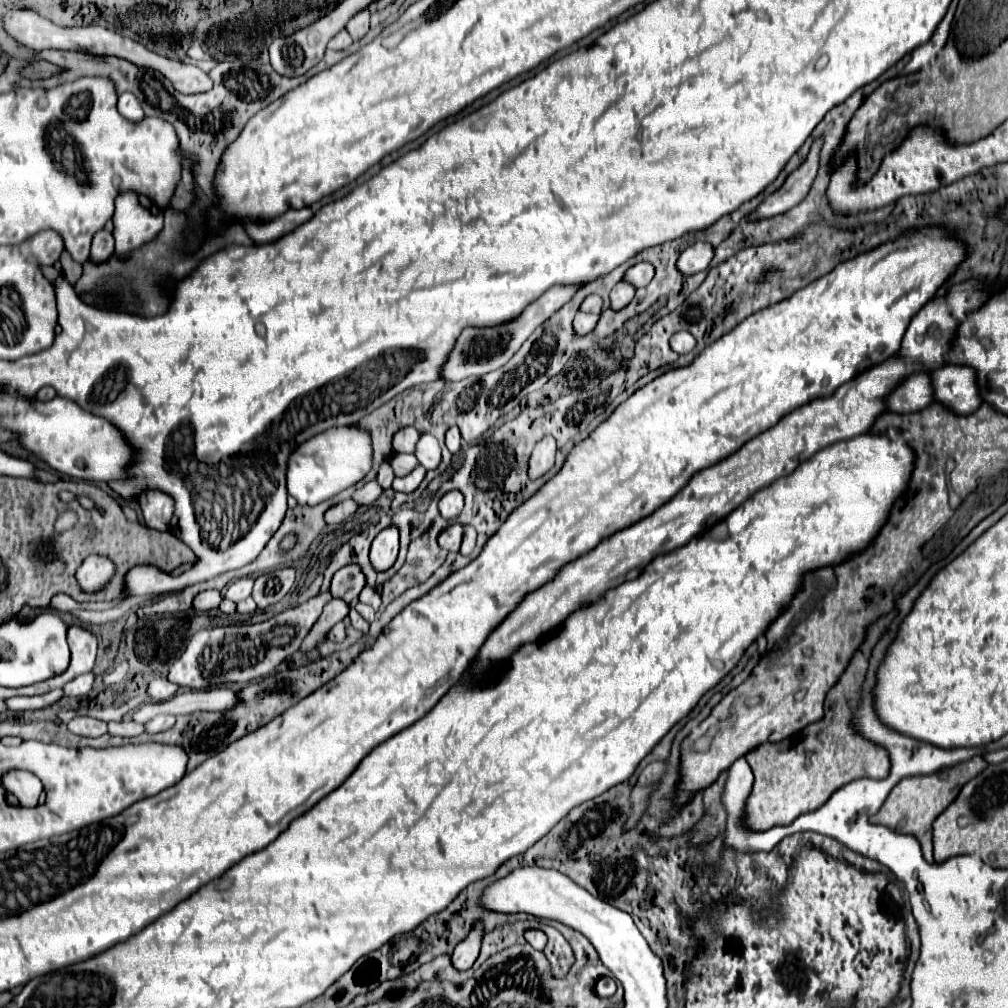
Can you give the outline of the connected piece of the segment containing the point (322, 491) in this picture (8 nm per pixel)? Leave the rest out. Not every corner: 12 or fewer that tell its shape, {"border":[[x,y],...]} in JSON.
{"border":[[322,431],[288,457],[286,489],[318,505],[372,467],[370,435]]}

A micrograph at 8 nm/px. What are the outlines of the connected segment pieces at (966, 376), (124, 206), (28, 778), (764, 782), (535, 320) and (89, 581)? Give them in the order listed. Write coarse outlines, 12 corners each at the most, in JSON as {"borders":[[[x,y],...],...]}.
{"borders":[[[944,365],[930,373],[932,397],[958,415],[980,405],[976,373]],[[136,191],[116,197],[118,259],[152,241],[162,207]],[[10,771],[4,785],[24,807],[36,807],[42,783],[28,771]],[[868,625],[824,717],[746,755],[750,831],[790,825],[844,783],[884,779],[888,753],[854,733]],[[554,285],[512,321],[466,327],[440,379],[486,375],[582,285]],[[90,555],[76,577],[84,591],[100,589],[114,573],[112,561]]]}

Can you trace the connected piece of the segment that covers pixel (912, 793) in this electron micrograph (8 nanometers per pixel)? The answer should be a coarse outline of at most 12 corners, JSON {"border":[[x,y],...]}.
{"border":[[976,755],[906,777],[870,823],[914,835],[932,863],[932,823],[988,763]]}

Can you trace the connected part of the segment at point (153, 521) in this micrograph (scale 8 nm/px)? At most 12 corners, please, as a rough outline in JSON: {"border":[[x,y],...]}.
{"border":[[146,489],[138,503],[148,527],[166,531],[174,515],[168,493]]}

